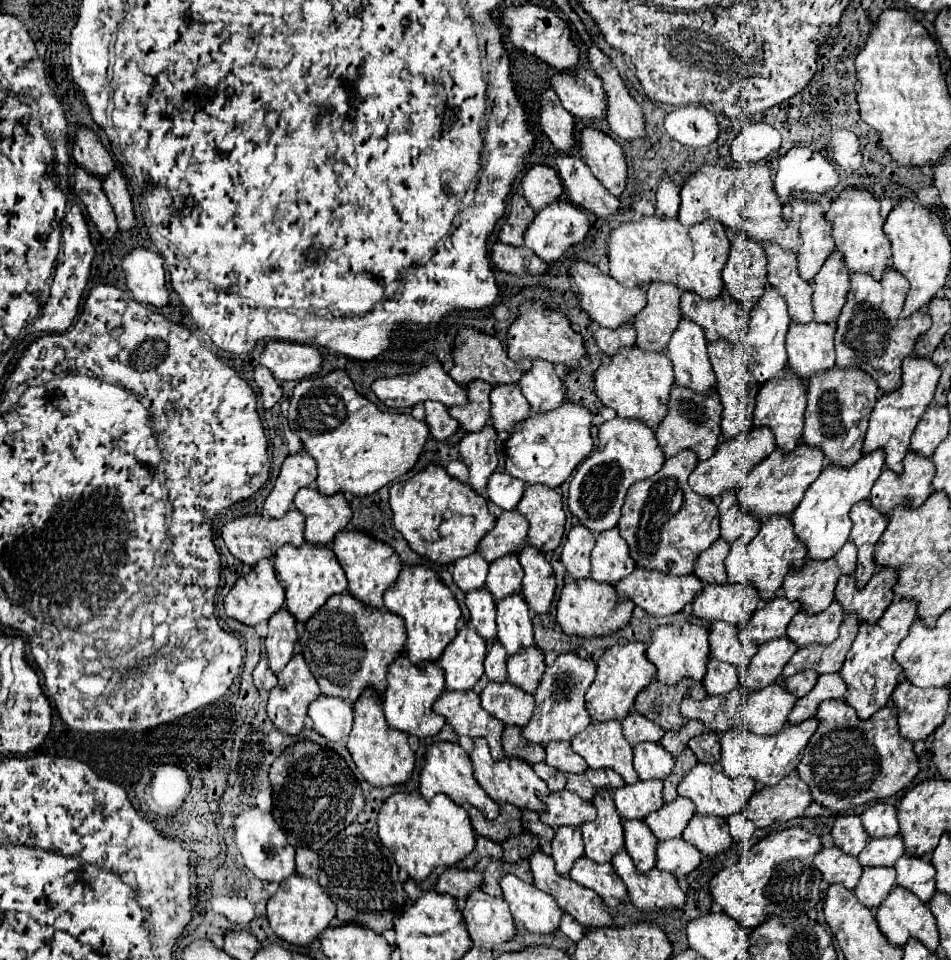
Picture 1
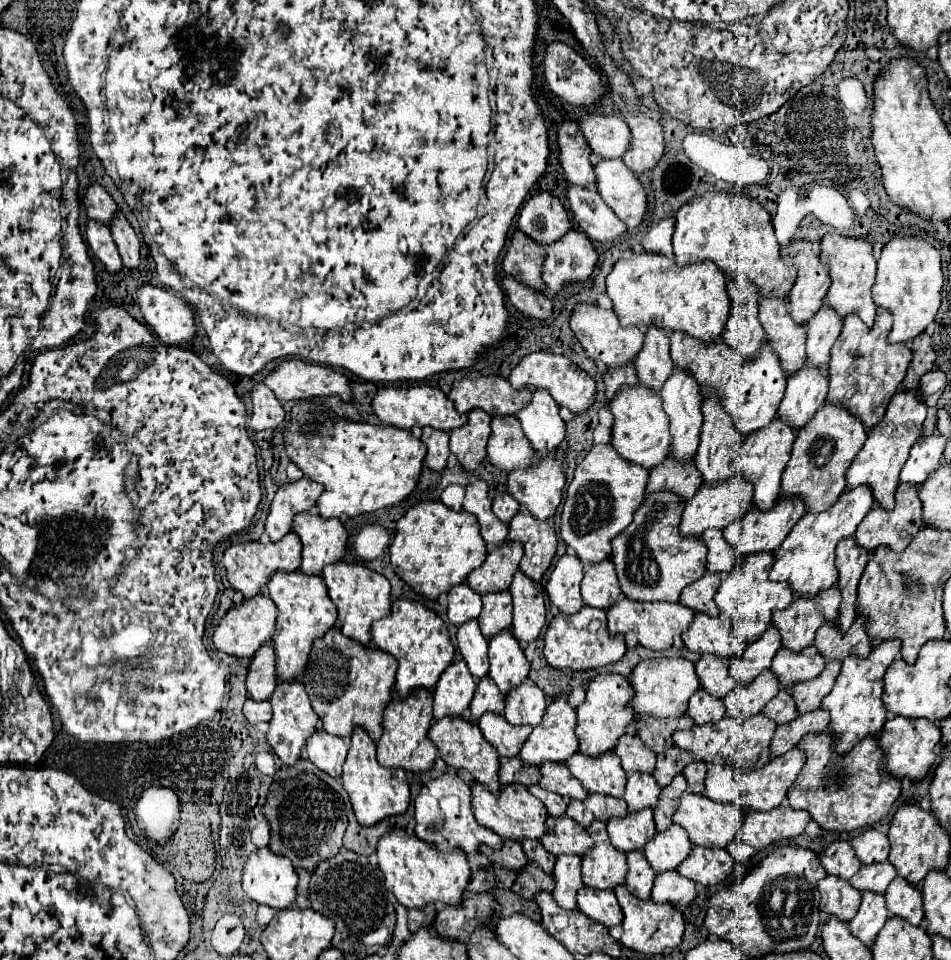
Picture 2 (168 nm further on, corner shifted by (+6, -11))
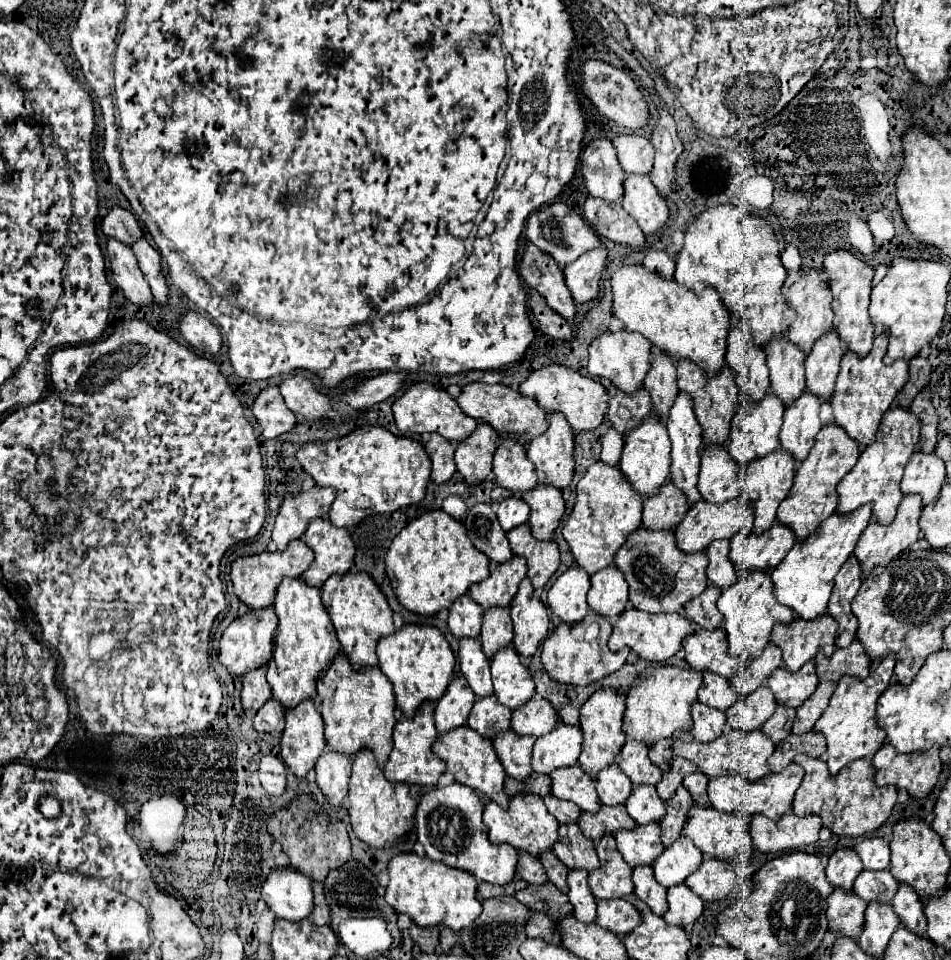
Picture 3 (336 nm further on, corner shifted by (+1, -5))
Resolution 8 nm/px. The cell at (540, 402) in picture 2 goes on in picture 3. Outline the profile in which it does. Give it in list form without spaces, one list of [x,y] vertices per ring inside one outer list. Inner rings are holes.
[[[561,413],[551,415],[549,429],[535,437],[527,447],[527,457],[537,471],[545,475],[543,485],[565,491],[571,485],[575,461],[573,461],[573,431]]]

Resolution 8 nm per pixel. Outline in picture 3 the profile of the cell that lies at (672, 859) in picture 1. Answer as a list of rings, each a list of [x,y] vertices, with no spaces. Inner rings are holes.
[[[675,885],[667,891],[669,911],[665,913],[665,921],[669,925],[677,927],[691,927],[703,913],[703,901],[687,887],[687,885]]]

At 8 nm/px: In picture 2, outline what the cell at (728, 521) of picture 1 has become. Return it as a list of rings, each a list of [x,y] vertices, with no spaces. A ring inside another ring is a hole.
[[[708,529],[708,531],[704,531],[702,539],[708,547],[708,571],[726,573],[738,563],[736,551],[732,551],[732,547],[728,547],[728,543],[724,543],[722,531]]]

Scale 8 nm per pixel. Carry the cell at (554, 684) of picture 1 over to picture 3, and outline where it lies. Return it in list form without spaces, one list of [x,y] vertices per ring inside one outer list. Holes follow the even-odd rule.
[[[559,721],[551,733],[535,741],[531,759],[533,771],[549,775],[553,769],[571,767],[577,763],[579,753],[581,753],[581,729]]]

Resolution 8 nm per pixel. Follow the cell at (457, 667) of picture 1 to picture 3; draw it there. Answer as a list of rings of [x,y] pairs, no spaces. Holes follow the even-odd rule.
[[[455,677],[449,683],[445,695],[435,705],[435,727],[439,735],[463,727],[467,723],[473,703],[475,703],[475,695],[469,689],[465,677]]]

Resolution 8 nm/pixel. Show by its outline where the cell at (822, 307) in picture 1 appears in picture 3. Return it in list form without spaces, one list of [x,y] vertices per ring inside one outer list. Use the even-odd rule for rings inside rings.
[[[835,329],[815,343],[813,351],[805,359],[805,377],[807,377],[809,393],[819,397],[821,401],[831,399],[843,355],[845,355],[845,349]]]

